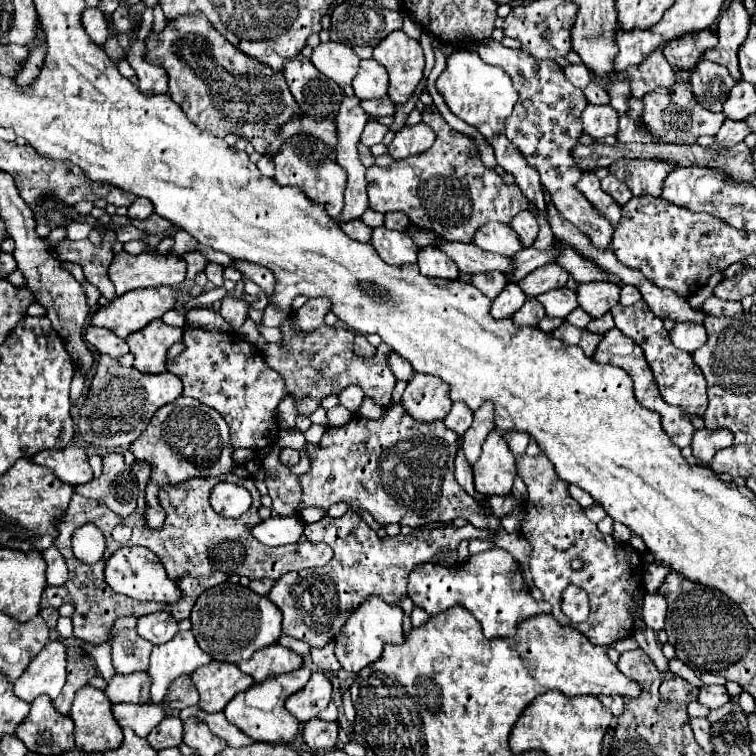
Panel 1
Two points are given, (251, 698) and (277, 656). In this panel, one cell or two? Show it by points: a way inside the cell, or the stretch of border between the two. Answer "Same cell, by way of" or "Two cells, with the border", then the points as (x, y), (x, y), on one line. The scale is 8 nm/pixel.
Two cells, with the border (255, 682), (261, 683), (270, 680), (271, 678), (279, 677), (286, 673), (291, 673), (292, 671), (299, 669), (303, 665), (303, 662), (305, 660)

